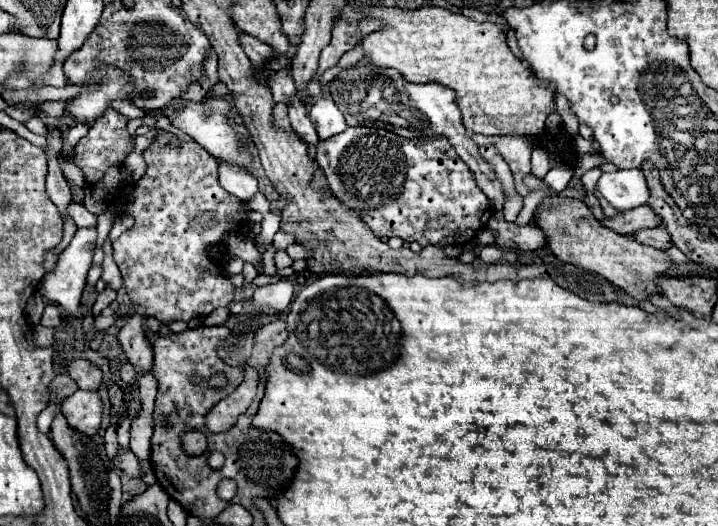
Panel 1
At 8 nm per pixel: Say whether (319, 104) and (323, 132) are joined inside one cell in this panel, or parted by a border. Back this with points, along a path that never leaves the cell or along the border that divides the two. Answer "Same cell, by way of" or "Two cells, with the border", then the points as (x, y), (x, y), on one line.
Same cell, by way of (324, 117)

